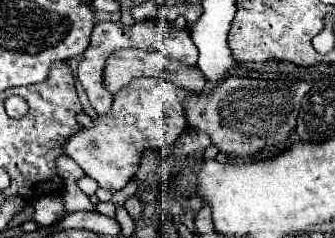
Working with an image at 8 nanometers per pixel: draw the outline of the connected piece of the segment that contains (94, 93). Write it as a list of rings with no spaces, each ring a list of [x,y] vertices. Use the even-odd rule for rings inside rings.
[[[155,17],[155,19],[147,19],[147,21],[141,21],[141,23],[135,23],[131,27],[123,25],[123,23],[113,23],[113,21],[107,21],[107,23],[97,23],[93,27],[93,33],[91,33],[91,41],[89,41],[89,47],[85,49],[85,53],[81,55],[81,61],[79,61],[79,67],[77,67],[77,73],[79,73],[79,81],[81,85],[85,87],[87,91],[87,97],[93,105],[93,109],[97,113],[107,113],[109,107],[111,107],[111,93],[103,87],[103,65],[107,61],[107,57],[117,51],[117,49],[123,49],[123,47],[135,47],[135,49],[142,49],[145,51],[161,51],[166,53],[168,57],[174,60],[179,60],[187,65],[194,65],[198,60],[198,49],[195,47],[187,29],[181,29],[181,31],[175,31],[173,29],[173,23],[161,19],[161,17]]]

